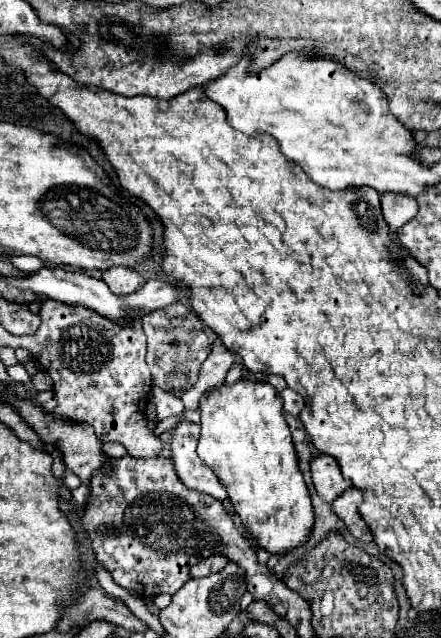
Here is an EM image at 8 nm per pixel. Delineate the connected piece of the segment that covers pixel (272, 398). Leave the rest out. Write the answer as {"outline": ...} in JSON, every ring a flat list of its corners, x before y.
{"outline":[[241,377,231,385,221,383,219,387,209,389,201,397,199,411,201,411,201,437,197,455,227,485,229,499,233,501,233,507,239,513,243,525,251,531,253,537,257,537,259,545,269,553,285,555,287,551,305,545,309,529,313,525,313,507,309,489,299,471,295,443,283,419,281,399,275,387,265,379,257,377]]}

